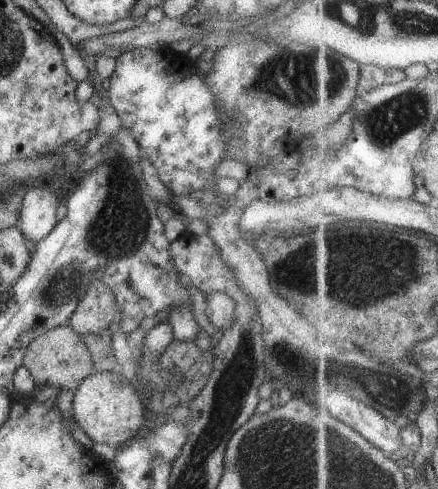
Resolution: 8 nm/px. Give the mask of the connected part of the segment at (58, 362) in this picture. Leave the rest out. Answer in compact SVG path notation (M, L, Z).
M70 324L59 325L34 338L26 350L23 366L34 374L33 378L37 386L52 385L60 390L69 390L73 393L76 393L76 389L84 378L95 372L91 353Z

